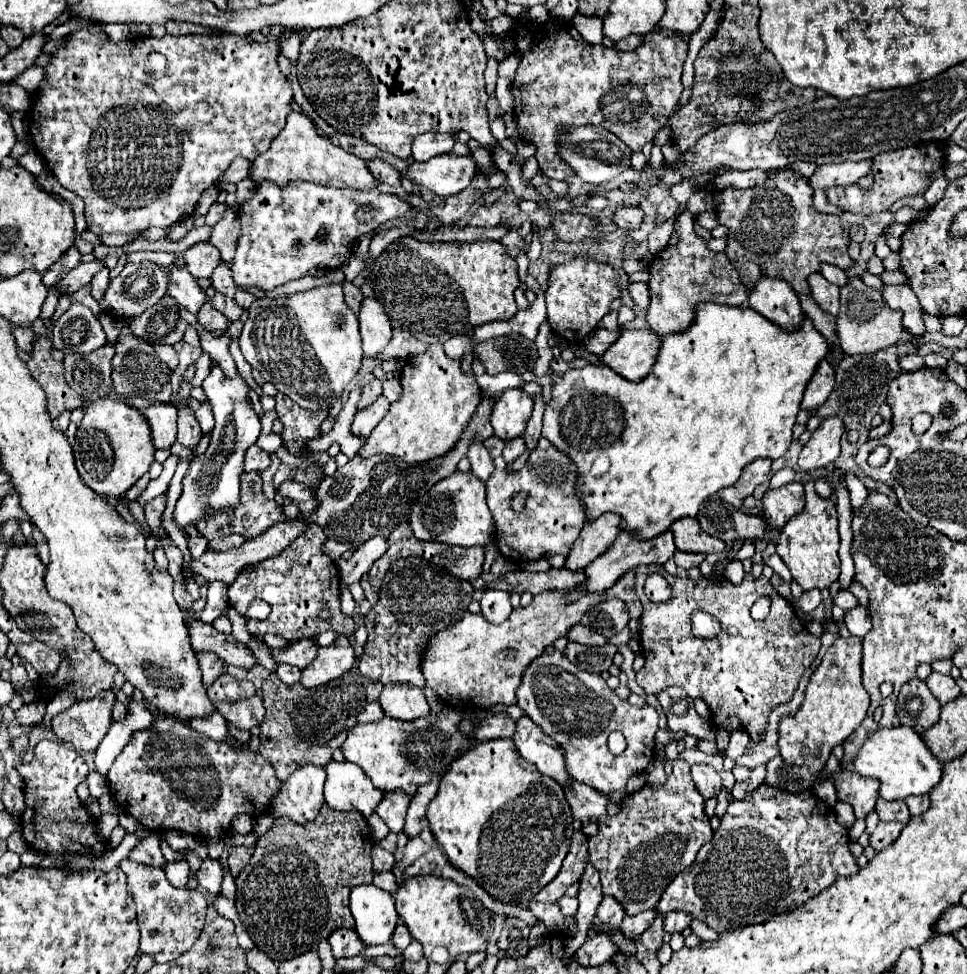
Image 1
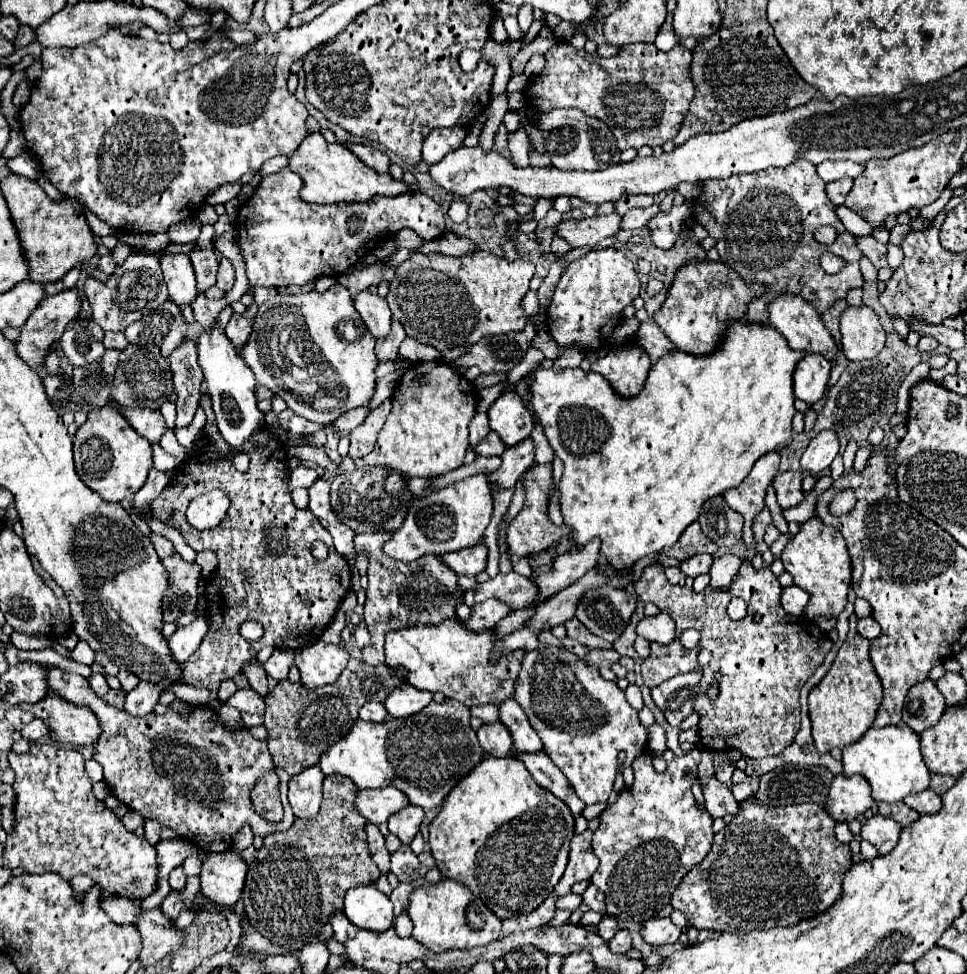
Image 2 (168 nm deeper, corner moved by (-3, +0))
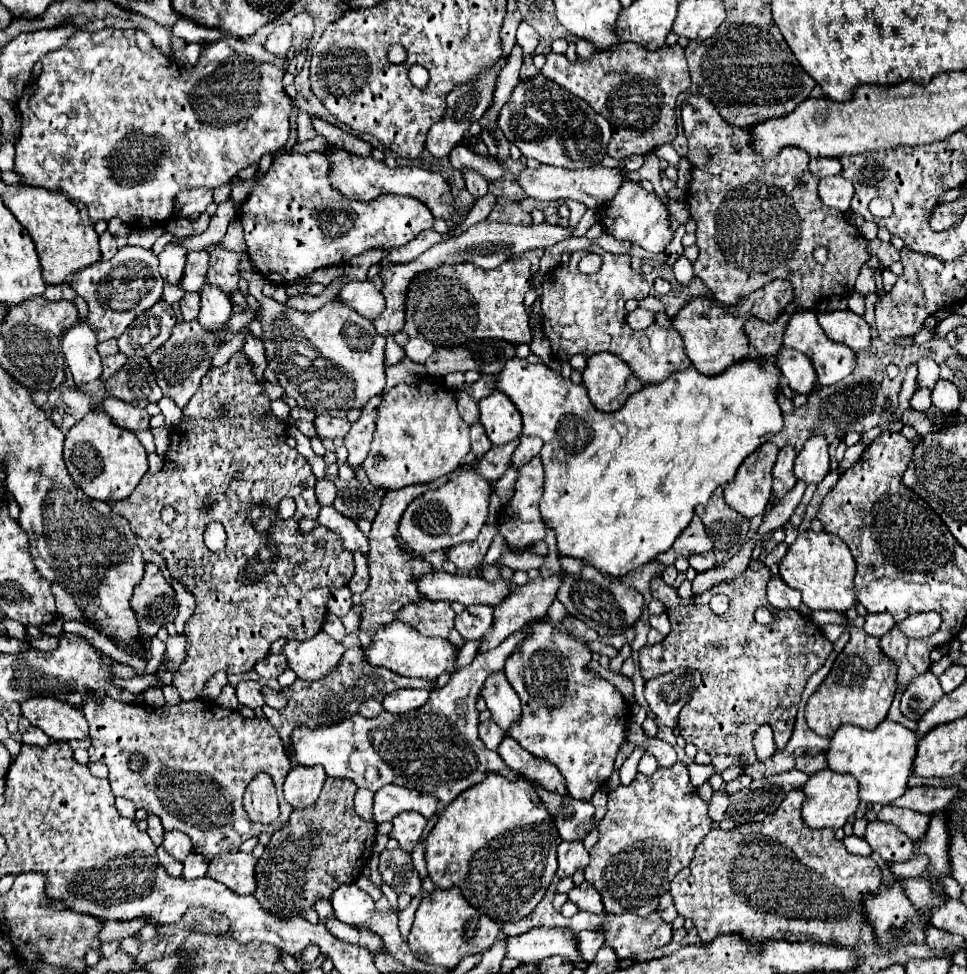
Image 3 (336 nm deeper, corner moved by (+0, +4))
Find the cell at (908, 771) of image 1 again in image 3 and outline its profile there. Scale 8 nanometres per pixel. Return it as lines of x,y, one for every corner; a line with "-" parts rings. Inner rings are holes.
888,718
876,730
862,730
846,724
840,726
830,740
828,768
834,772
854,774
860,782
860,800
868,804
890,804
908,790
908,780
914,770
916,746
916,732

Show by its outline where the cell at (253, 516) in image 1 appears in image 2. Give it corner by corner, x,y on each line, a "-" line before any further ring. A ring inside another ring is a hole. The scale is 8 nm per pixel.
259,428
255,432
255,436
251,436
251,440
247,440
247,444
243,448
231,448
233,452
243,452
249,454
251,458
251,468
247,474
241,474
235,470
233,462
219,454
219,450
213,446
213,440
209,436
201,438
201,448
193,450
175,470
173,470
173,478
169,480
169,484
163,488
163,492
151,500
149,504
149,512
145,510
137,510
133,508
133,512
145,520
145,514
161,520
167,526
173,526
179,530
179,534
185,538
185,542
195,550
195,552
203,552
203,550
213,550
217,554
217,570
209,576
207,582
207,622
209,622
209,630
201,642
201,646
197,648
197,652
189,658
187,666
183,668
183,676
179,678
181,684
189,684
189,686
199,686
199,688
207,688
217,692
219,684
227,678
235,678
237,674
243,672
243,668
251,662
257,662
257,652
263,646
275,646
275,648
289,648
289,650
299,650
307,644
315,644
315,640
321,638
323,630
329,626
329,622
333,620
343,596
351,590
351,564
347,560
343,560
343,556
339,556
333,548
333,540
331,534
319,524
319,520
315,520
315,514
311,510
299,510
295,508
295,504
291,502
291,492
289,492
289,470
287,470
287,452
283,442
267,428
-
207,490
225,490
231,498
231,506
227,510
227,516
223,518
223,522
211,530
197,530
193,528
187,518
185,518
185,510
189,506
189,502
207,492
-
313,540
323,540
329,548
329,558
325,562
317,562
309,548
313,544
-
247,620
257,620
263,624
265,634
261,640
257,642
247,642
241,634
239,628
243,622

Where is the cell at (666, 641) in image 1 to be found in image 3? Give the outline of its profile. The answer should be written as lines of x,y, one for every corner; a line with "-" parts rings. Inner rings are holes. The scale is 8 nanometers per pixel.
752,560
746,568
746,572
742,576
738,576
738,580
728,582
728,584
720,584
714,586
712,590
700,594
700,596
690,596
690,598
680,598
674,586
668,586
660,576
654,576
650,582
650,594
652,598
660,600
666,608
666,614
670,618
672,624
672,632
660,642
660,644
646,644
640,650
640,670
642,670
642,678
650,680
656,678
660,674
672,672
676,668
696,668
702,672
702,684
700,688
694,692
694,696
690,698
690,702
682,708
680,718
678,718
678,726
680,726
680,736
694,744
698,750
708,752
710,756
716,754
744,754
748,760
746,764
752,764
756,760
754,754
754,746
752,746
752,736
756,732
758,726
768,724
774,730
774,742
778,750
784,750
790,736
792,736
792,728
796,722
796,710
798,710
798,702
800,702
800,694
806,686
806,680
826,662
830,650
832,650
832,642
828,638
824,638
820,626
802,616
796,610
778,610
772,608
772,604
766,598
766,586
770,580
770,570
764,562
760,560
-
714,594
726,594
730,598
730,608
726,614
718,616
710,610
708,602
-
756,608
768,608
774,616
774,622
768,626
760,626
754,620
754,610

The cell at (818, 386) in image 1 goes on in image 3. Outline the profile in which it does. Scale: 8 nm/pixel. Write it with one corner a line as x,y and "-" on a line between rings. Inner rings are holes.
782,348
776,354
776,362
778,362
778,368
780,368
782,376
786,378
788,386
796,394
808,396
816,388
816,370
812,366
812,360
808,356
804,356
802,352

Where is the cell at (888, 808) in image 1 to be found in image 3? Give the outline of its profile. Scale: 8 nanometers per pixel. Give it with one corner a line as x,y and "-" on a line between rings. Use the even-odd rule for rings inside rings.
892,804
882,806
882,810
878,812
878,818
882,822
888,822
888,824
898,826
914,842
920,836
924,836
926,826
928,826
928,820
930,820
930,816
924,816
920,812
912,812
912,810
906,810
906,808
896,808

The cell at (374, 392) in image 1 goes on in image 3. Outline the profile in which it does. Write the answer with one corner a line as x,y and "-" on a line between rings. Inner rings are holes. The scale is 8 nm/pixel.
318,416
314,420
318,436
320,438
344,438
348,434
348,428
352,426
346,416
342,418
332,418
332,416

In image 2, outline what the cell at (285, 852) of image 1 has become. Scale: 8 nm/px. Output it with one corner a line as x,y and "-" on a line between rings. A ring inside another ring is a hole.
327,776
323,782
323,804
315,818
295,820
287,832
277,832
265,838
259,856
249,864
247,882
243,888
245,914
251,926
277,946
299,950
319,936
321,926
329,920
331,912
343,908
343,896
353,886
369,886
381,876
379,868
371,860
367,846
363,816
355,810
355,784
343,776

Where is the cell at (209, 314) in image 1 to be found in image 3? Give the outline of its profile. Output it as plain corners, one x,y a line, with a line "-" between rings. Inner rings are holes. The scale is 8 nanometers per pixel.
188,292
180,300
180,308
182,308
182,316
184,316
186,322
196,320
198,312
200,312
200,292

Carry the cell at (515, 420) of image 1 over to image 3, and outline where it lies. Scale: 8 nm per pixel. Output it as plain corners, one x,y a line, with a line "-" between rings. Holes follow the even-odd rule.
492,392
478,402
480,422
494,446
502,446
510,440
520,438
522,418
518,408
504,392

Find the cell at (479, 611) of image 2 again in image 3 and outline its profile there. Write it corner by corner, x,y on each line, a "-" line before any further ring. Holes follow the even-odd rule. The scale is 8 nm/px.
476,604
476,606
466,606
464,612
456,616
454,626
462,634
462,638
468,642
468,640
482,638
486,630
492,626
492,620
494,620
494,608

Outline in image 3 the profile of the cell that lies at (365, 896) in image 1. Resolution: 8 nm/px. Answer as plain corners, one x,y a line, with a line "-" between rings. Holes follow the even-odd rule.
356,884
340,886
332,894
330,902
334,906
336,918
344,924
354,924
354,926
366,924
376,912
374,900
366,892
362,892

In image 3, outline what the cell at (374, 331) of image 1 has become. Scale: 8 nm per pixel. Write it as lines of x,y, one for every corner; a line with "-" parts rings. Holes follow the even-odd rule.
370,280
346,284
338,292
338,298
344,300
350,308
354,308
358,314
362,314
368,320
376,320
386,306
382,292

